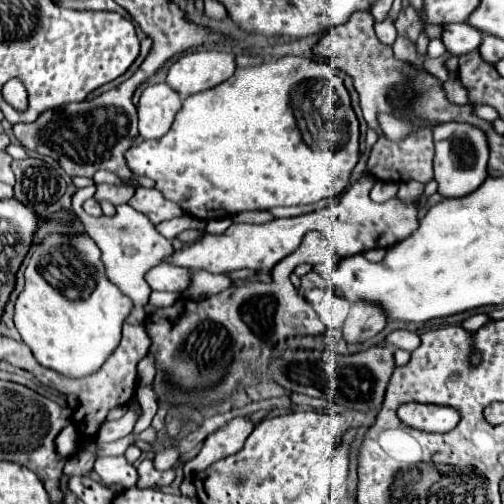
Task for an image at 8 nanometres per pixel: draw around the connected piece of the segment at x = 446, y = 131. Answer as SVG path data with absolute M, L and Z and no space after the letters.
M436 123L432 125L436 157L434 157L434 179L442 197L464 197L476 191L486 179L488 143L486 135L468 123Z

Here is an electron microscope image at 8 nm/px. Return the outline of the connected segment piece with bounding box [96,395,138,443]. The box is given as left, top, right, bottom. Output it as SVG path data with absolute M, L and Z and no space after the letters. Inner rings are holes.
M136 395L128 403L128 411L126 411L126 415L122 419L118 419L118 421L104 421L102 423L102 427L96 433L96 443L110 443L110 441L116 441L120 437L126 437L132 431L136 419L138 419L134 405L138 405L138 397Z

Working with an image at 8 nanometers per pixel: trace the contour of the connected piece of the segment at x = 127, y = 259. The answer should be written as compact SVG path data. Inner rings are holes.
M118 205L114 217L102 215L98 219L90 219L90 215L84 213L82 225L84 225L84 231L92 237L92 241L98 245L102 253L100 259L102 259L108 281L114 283L120 289L120 293L124 293L132 301L132 311L126 317L126 323L140 325L142 319L146 317L144 305L150 295L150 287L144 281L144 275L150 267L160 265L162 259L172 253L172 243L154 229L154 225L150 223L146 215L142 215L130 205Z

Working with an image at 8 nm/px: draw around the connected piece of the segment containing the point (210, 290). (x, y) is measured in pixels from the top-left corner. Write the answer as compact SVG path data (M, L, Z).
M196 271L192 277L192 285L184 293L188 299L204 299L206 295L214 295L218 291L224 291L232 285L228 275L216 275L208 271Z

